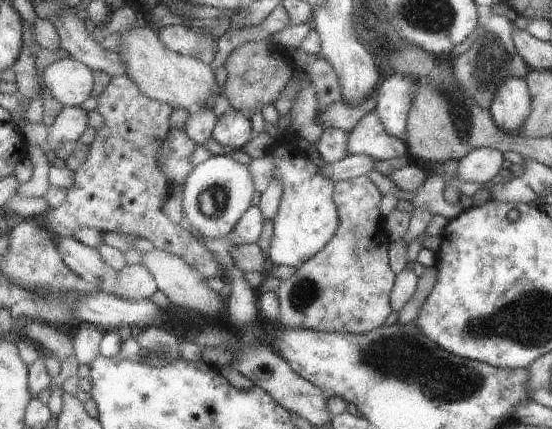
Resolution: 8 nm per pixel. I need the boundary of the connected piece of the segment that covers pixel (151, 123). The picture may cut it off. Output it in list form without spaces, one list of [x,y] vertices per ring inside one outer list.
[[[129,76],[113,77],[101,94],[96,109],[105,117],[105,125],[98,131],[90,147],[88,158],[76,171],[74,188],[68,193],[62,205],[57,208],[51,207],[49,213],[38,219],[48,227],[48,230],[61,237],[72,236],[74,229],[81,226],[100,229],[104,233],[115,232],[143,237],[153,242],[155,247],[182,257],[207,279],[220,277],[228,283],[228,268],[220,262],[216,252],[202,242],[184,221],[179,224],[173,223],[163,213],[163,207],[171,195],[171,189],[170,179],[158,161],[158,153],[172,128],[171,117],[173,117],[174,108],[170,103],[145,95]]]

